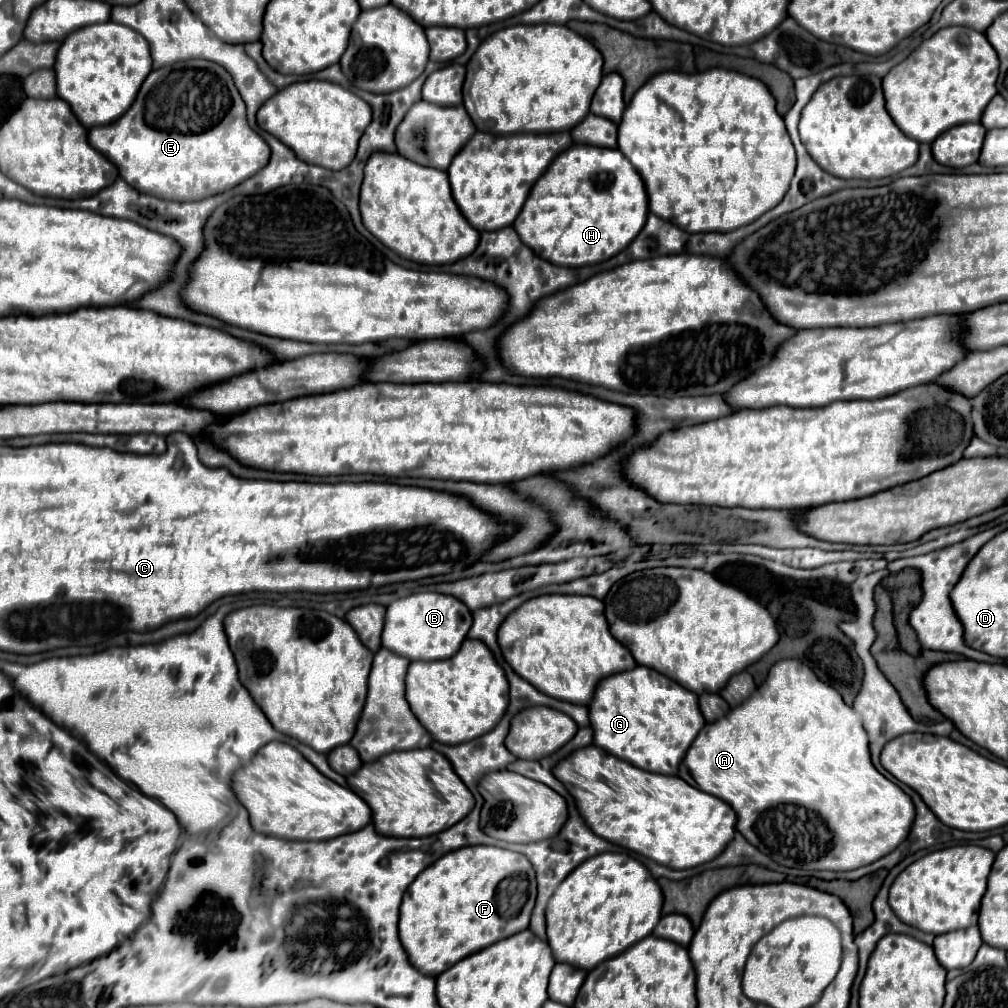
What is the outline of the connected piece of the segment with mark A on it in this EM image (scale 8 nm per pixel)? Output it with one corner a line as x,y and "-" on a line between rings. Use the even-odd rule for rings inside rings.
783,659
769,669
765,683
743,705
699,731
679,767
679,777
729,803
737,813
739,833
779,865
851,871
901,845
915,819
911,797
873,767
867,745
859,713
843,701
839,691
823,683
807,663

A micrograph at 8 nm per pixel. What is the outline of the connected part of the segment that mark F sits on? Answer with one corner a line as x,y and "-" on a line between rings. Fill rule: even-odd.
489,845
451,851
423,869
403,895
399,917
403,949
421,973
437,977
459,959
529,927
535,897
535,871
529,869
525,855
-
501,883
521,883
521,887
503,889

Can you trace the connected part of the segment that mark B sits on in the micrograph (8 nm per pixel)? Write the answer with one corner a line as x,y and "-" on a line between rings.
415,593
405,599
397,599
387,607
385,627
383,627
383,647
399,653
407,659
447,659
453,657
463,639
471,629
473,615
471,611
455,597
447,597
443,593

